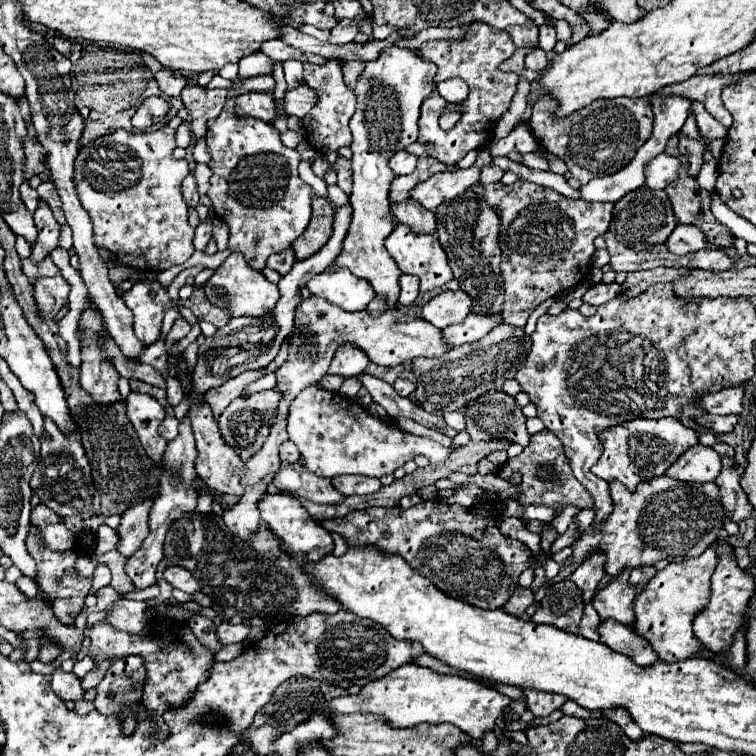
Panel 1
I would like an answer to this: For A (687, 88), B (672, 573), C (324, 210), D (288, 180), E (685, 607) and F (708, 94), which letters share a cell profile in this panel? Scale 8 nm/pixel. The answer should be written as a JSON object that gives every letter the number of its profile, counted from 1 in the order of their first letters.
{"A":1,"B":2,"C":3,"D":4,"E":2,"F":1}

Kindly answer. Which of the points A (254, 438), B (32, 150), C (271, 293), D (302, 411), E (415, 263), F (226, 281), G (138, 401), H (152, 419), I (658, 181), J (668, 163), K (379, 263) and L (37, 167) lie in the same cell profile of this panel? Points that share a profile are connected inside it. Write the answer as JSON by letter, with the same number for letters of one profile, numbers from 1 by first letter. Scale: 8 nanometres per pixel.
{"A":1,"B":2,"C":3,"D":4,"E":5,"F":3,"G":6,"H":6,"I":7,"J":7,"K":8,"L":2}

